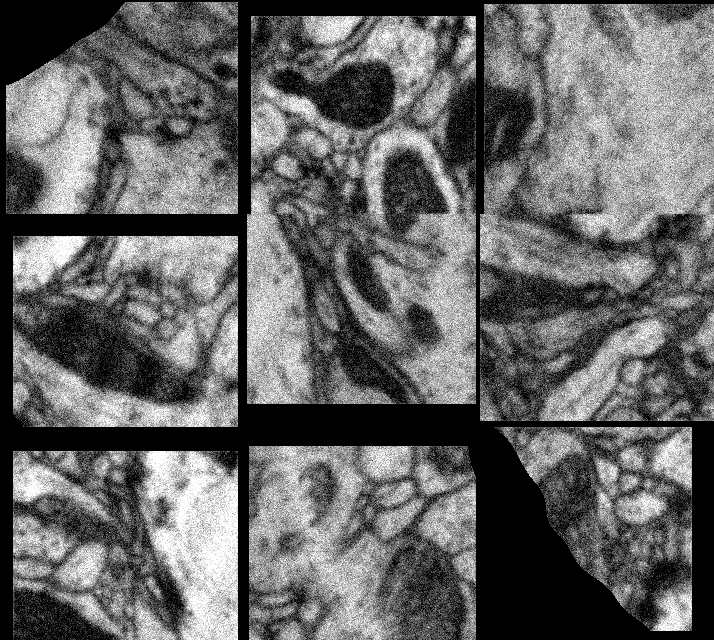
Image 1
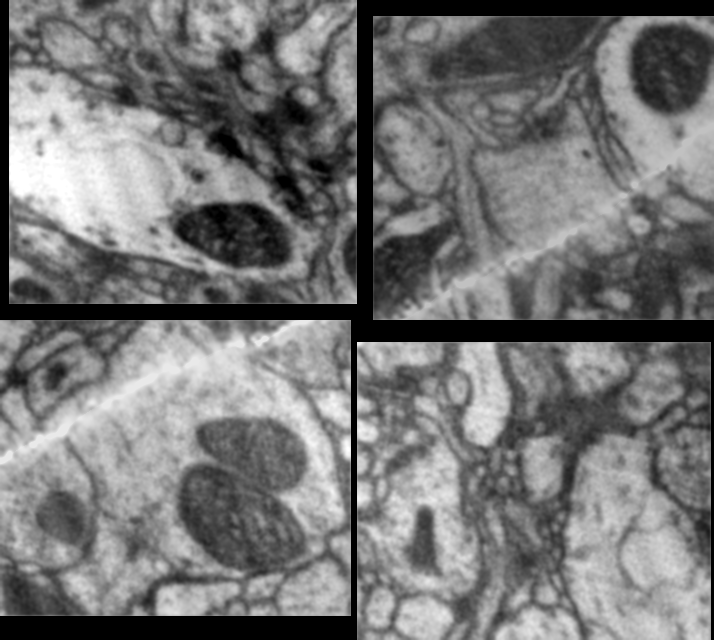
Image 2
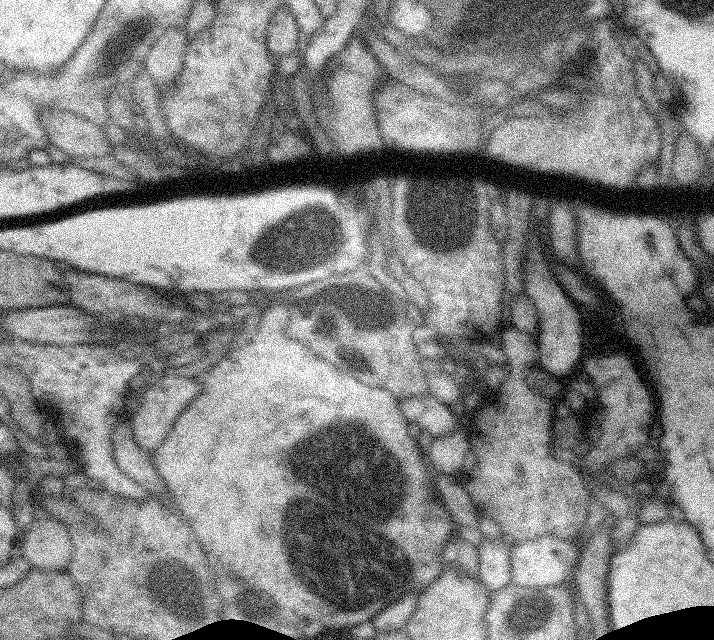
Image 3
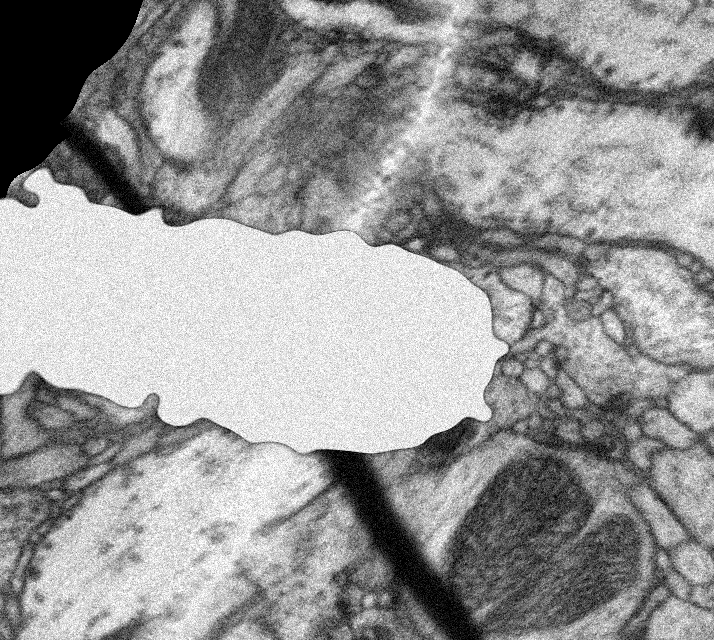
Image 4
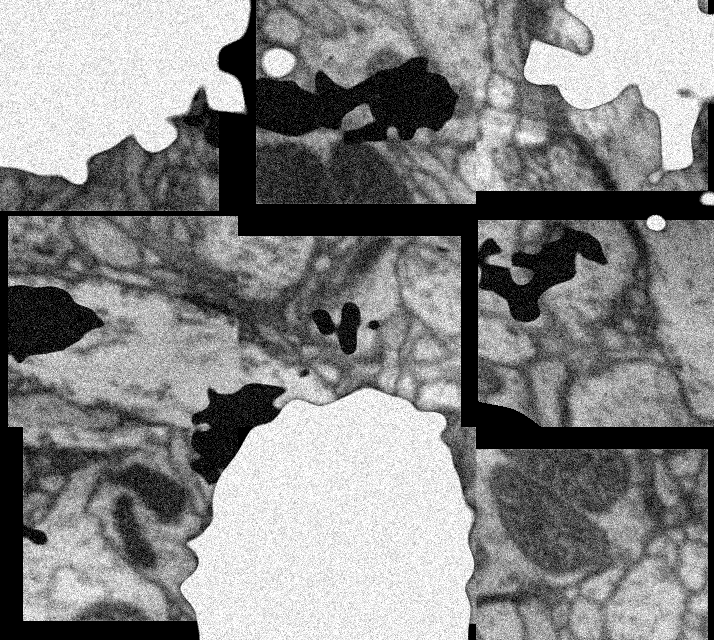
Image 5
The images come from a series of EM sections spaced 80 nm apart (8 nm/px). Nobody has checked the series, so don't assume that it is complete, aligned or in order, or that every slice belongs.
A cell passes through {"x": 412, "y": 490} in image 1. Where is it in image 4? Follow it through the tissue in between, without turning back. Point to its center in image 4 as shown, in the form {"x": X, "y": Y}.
{"x": 659, "y": 423}

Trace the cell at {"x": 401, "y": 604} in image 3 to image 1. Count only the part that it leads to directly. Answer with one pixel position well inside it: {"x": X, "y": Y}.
{"x": 468, "y": 562}

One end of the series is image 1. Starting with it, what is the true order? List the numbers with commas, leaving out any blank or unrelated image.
1, 2, 3, 5, 4

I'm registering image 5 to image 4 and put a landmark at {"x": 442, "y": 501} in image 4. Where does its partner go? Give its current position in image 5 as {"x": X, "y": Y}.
{"x": 111, "y": 570}

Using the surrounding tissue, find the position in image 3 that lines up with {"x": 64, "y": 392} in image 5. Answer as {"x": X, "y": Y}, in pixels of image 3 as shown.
{"x": 1, "y": 248}

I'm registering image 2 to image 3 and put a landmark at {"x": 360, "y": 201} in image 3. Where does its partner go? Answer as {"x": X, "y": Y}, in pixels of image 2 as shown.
{"x": 303, "y": 225}

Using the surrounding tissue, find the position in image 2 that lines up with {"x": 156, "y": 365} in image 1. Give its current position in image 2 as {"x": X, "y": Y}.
{"x": 465, "y": 74}

